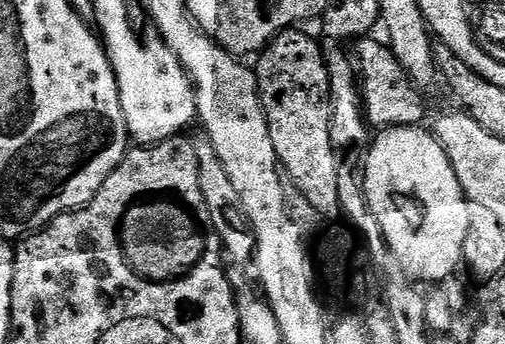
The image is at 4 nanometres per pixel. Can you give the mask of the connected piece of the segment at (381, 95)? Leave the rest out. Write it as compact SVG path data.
M375 38L358 41L359 56L357 68L361 73L363 111L367 113L367 123L372 129L404 128L420 123L423 116L423 100L420 89L411 81L401 62L391 53L386 43L378 44Z

